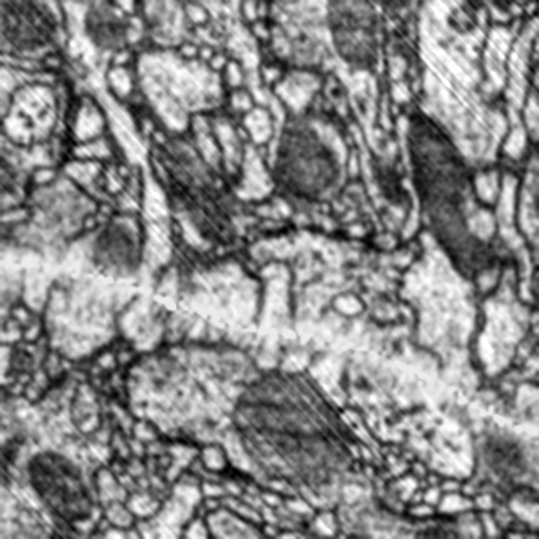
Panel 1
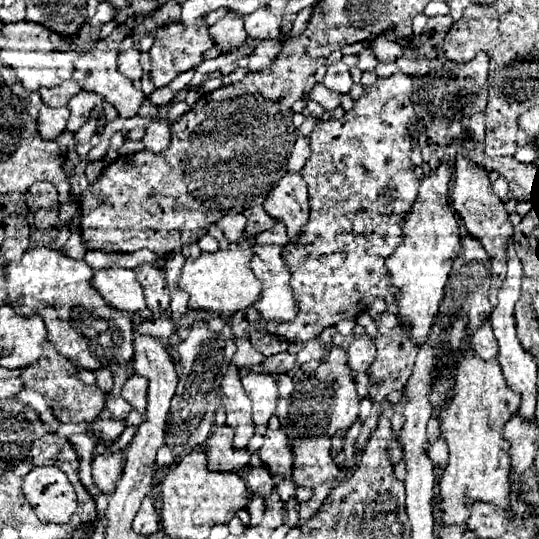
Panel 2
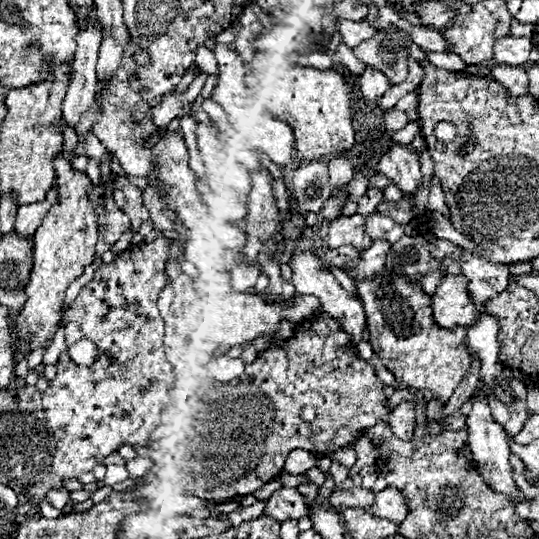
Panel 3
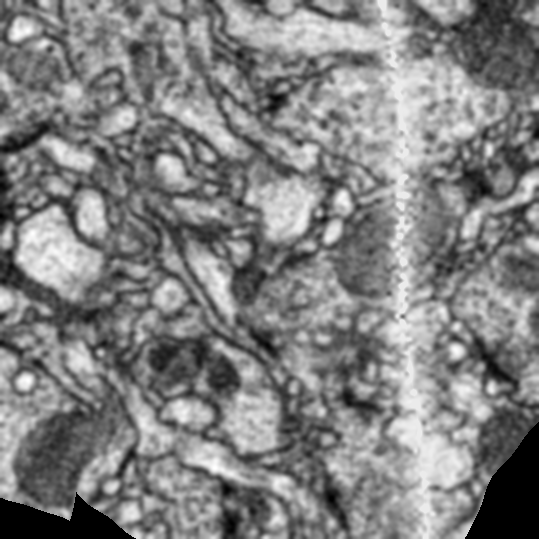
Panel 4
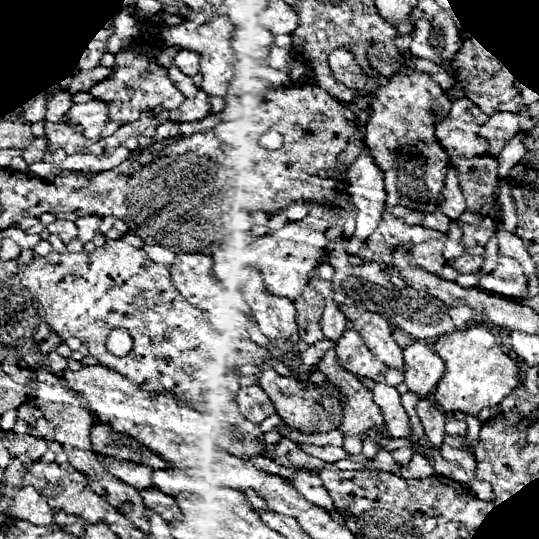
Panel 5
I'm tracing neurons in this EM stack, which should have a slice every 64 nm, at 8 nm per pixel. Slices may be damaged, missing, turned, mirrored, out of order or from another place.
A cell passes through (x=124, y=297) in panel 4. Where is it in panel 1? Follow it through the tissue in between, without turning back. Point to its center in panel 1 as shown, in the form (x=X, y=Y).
(x=85, y=173)

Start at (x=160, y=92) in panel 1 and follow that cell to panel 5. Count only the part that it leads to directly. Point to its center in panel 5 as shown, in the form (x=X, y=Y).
(x=478, y=374)

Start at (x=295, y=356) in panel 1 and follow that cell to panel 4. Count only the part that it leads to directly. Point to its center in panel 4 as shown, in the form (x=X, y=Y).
(x=341, y=201)

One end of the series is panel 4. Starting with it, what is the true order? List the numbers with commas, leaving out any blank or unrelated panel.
4, 3, 5, 2, 1

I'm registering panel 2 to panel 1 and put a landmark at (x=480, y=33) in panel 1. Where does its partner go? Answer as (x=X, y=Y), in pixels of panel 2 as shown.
(x=505, y=504)

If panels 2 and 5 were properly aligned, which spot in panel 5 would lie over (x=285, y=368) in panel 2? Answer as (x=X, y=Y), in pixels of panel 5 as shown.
(x=320, y=355)

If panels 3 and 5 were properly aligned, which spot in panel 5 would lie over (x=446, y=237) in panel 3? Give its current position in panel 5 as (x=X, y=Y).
(x=491, y=188)

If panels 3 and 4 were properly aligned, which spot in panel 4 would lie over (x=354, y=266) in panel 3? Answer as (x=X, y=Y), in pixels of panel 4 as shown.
(x=188, y=312)

